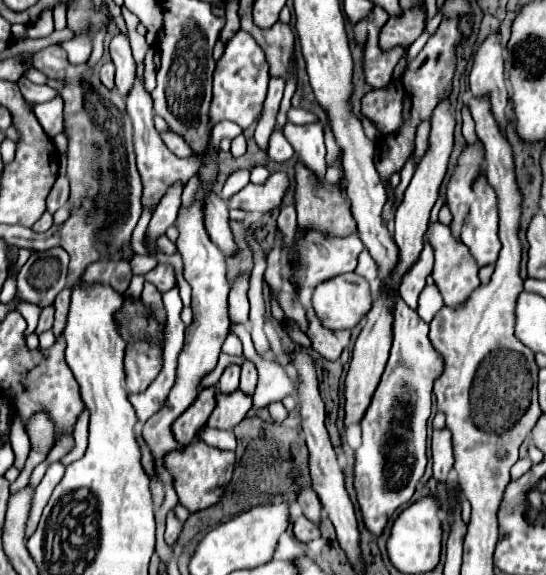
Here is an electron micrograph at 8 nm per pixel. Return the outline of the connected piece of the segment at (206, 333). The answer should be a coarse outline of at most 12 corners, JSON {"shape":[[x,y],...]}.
{"shape":[[202,198],[178,214],[178,252],[194,322],[166,404],[142,430],[156,456],[194,402],[230,330],[226,264],[202,222]]}

